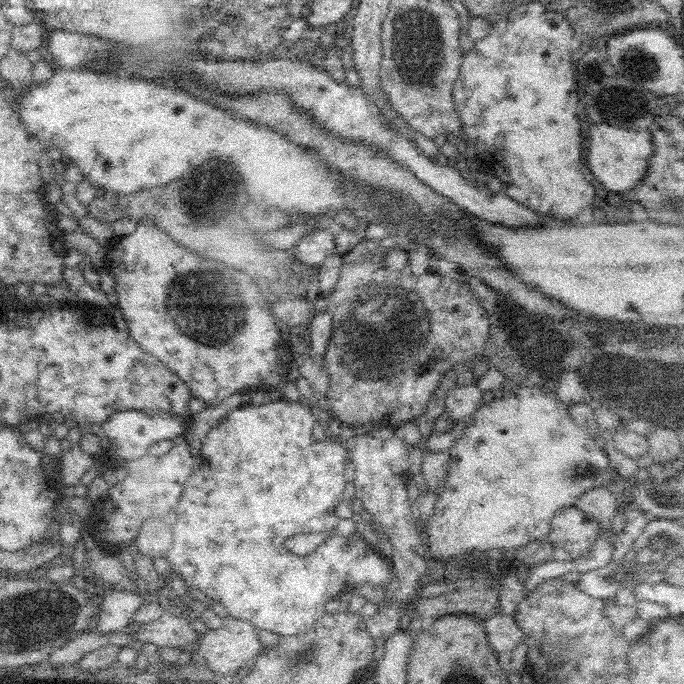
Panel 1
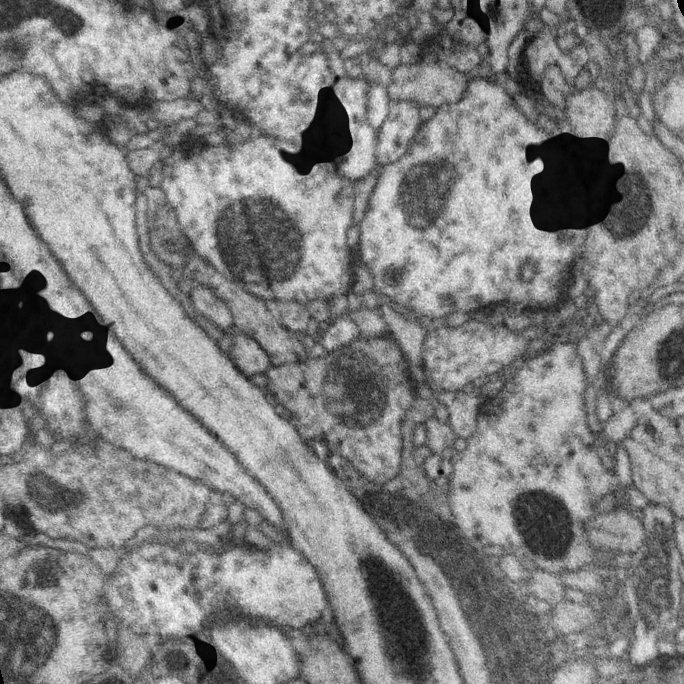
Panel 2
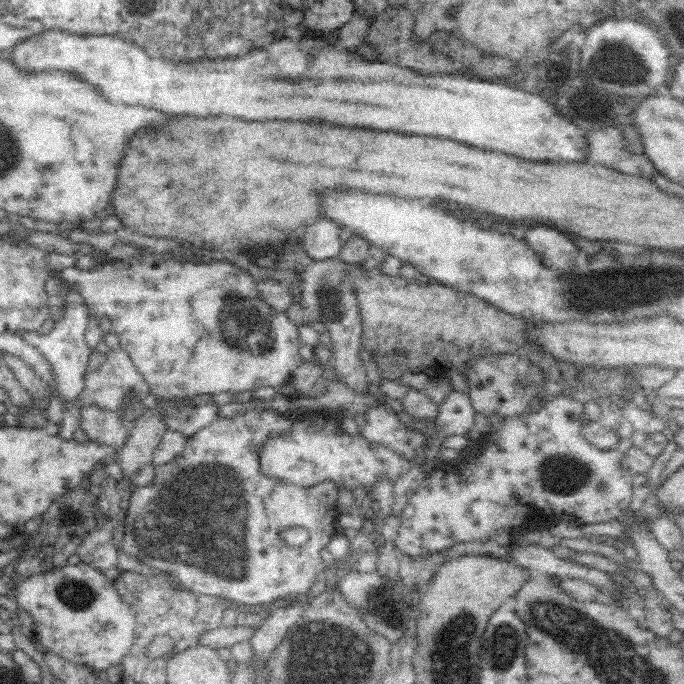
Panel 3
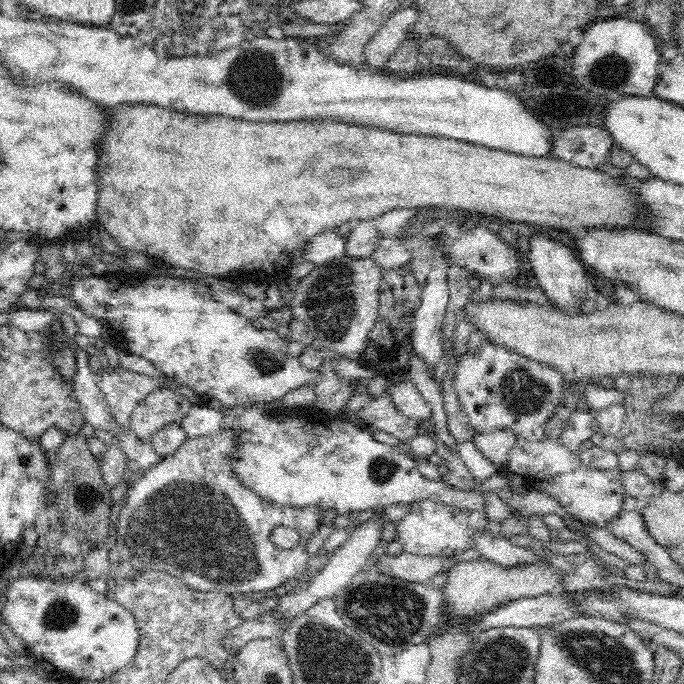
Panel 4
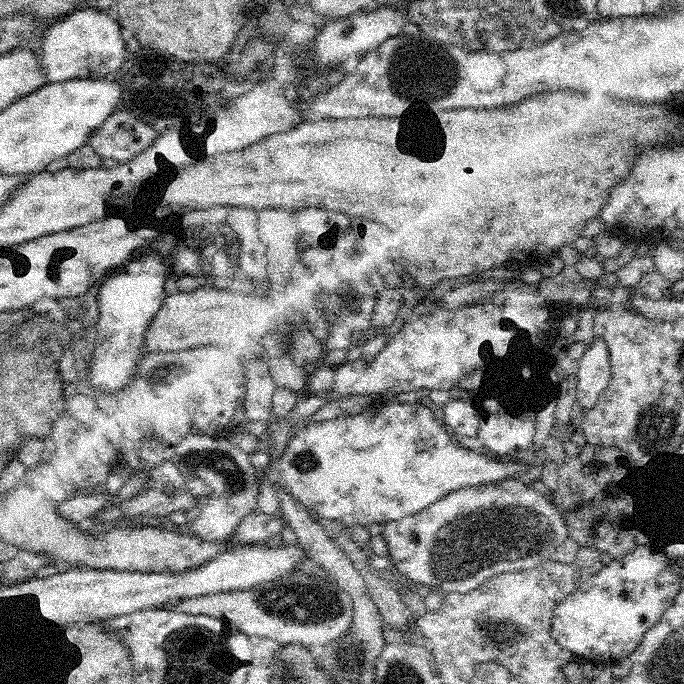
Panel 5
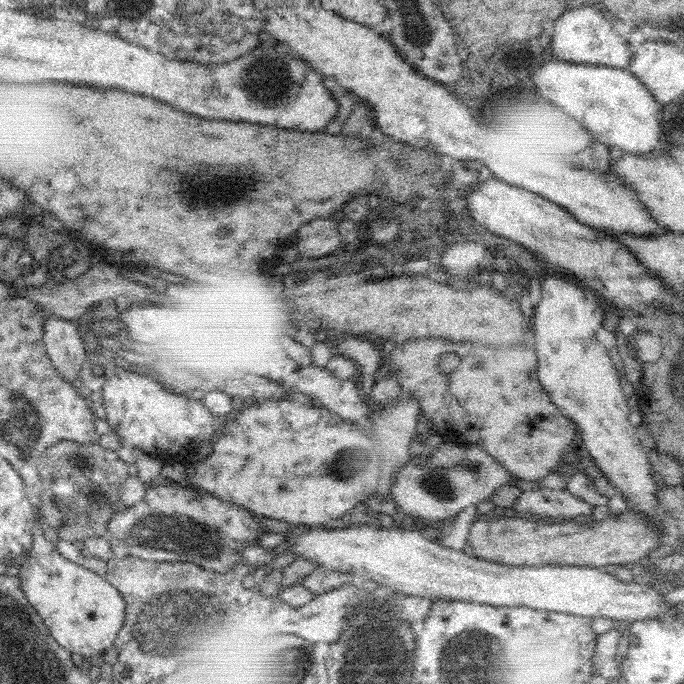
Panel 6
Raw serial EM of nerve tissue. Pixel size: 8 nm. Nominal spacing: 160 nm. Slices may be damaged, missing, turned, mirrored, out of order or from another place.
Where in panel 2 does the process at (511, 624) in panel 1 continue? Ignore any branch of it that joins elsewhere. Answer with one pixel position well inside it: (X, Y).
(674, 404)

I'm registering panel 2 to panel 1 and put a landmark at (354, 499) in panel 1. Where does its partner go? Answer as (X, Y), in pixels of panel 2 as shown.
(486, 319)

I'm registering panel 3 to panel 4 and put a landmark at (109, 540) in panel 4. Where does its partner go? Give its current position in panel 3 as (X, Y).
(109, 531)

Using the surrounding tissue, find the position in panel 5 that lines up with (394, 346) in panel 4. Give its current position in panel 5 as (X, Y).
(288, 348)

